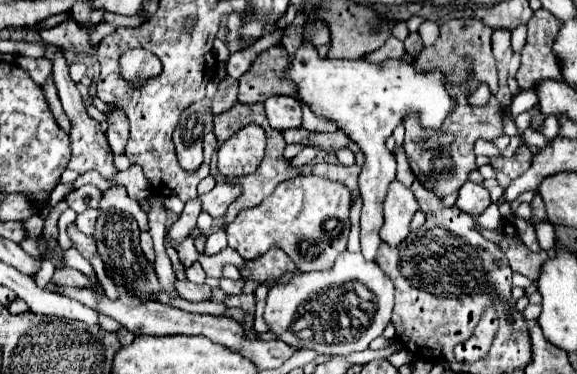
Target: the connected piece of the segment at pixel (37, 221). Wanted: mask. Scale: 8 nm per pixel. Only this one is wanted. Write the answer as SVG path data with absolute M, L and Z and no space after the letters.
M34 215L30 219L24 221L26 225L26 231L28 231L28 237L30 235L42 235L42 229L44 229L44 219L40 215Z

